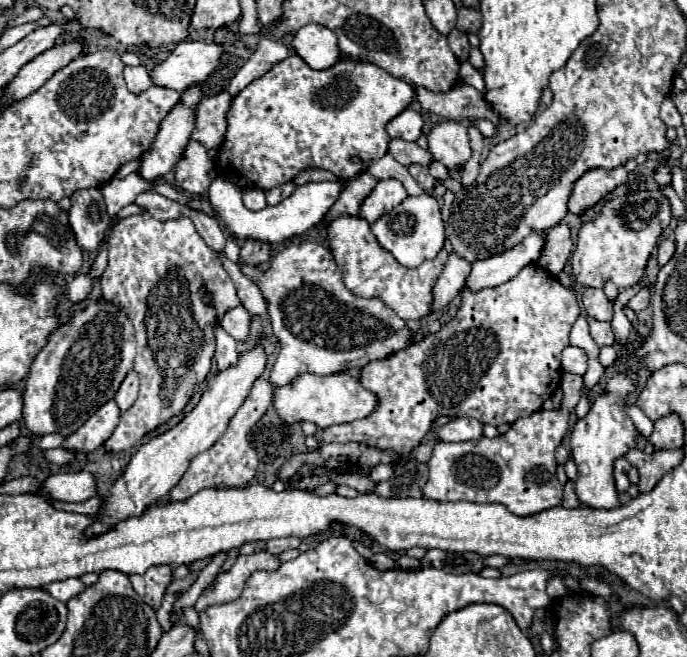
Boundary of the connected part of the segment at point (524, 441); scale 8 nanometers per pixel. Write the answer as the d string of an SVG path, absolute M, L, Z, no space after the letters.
M563 374L561 380L563 402L557 410L539 410L527 418L519 418L505 434L497 438L469 440L469 442L437 442L427 462L429 478L421 488L423 498L437 502L479 502L503 504L517 516L533 516L561 504L563 488L557 480L555 448L567 434L569 414L583 394L583 378L577 374Z

